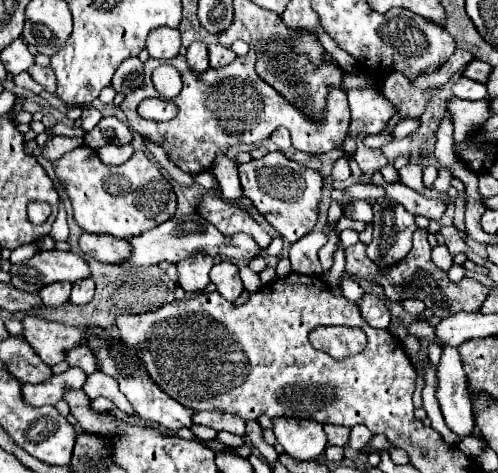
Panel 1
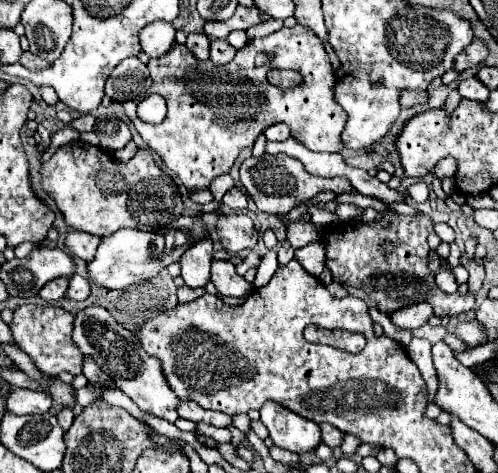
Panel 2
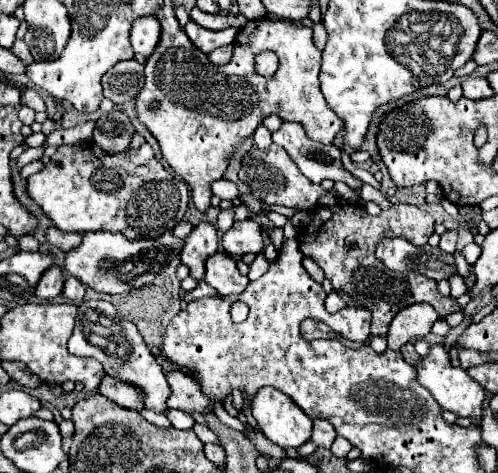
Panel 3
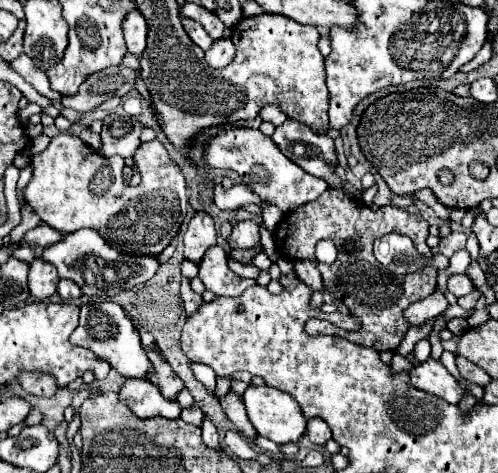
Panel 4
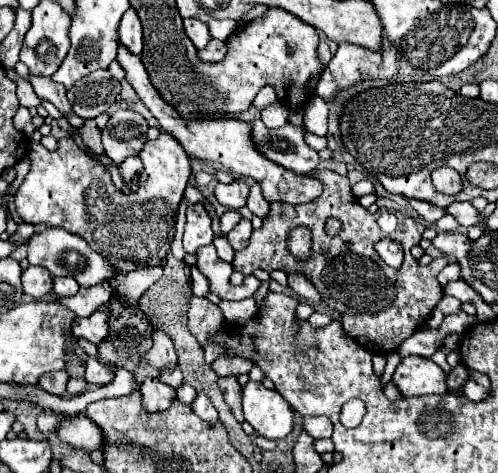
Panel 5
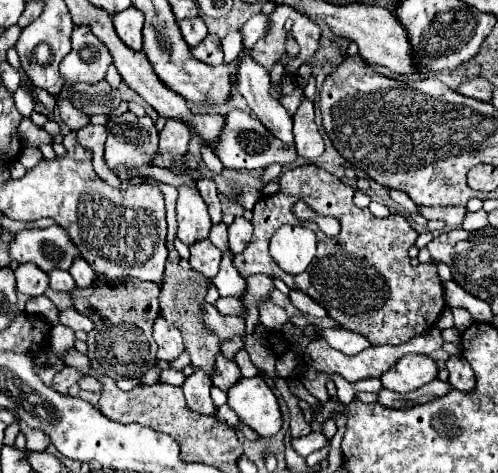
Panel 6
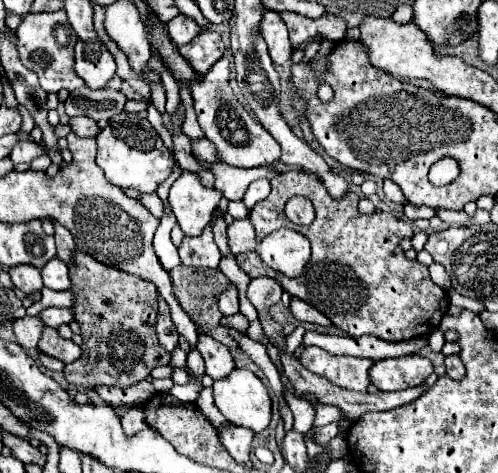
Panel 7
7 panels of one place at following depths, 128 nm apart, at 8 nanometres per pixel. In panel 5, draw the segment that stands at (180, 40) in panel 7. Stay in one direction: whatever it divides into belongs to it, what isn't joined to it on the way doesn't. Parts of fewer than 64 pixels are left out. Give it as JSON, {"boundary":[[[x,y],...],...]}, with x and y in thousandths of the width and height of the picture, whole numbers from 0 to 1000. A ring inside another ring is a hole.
{"boundary":[[[373,38],[369,42],[369,63],[378,72],[378,80],[386,85],[386,93],[406,106],[418,89],[422,89],[422,68],[418,68],[418,55],[410,55],[402,42],[390,42],[390,38]]]}

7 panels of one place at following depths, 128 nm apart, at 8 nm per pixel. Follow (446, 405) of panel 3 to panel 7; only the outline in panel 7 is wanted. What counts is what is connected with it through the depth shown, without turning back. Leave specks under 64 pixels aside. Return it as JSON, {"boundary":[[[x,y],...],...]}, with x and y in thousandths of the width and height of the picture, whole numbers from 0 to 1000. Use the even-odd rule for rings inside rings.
{"boundary":[[[819,748],[803,757],[759,761],[743,778],[743,803],[759,825],[791,829],[851,812],[867,786],[871,774],[859,757],[847,757],[843,748]]]}

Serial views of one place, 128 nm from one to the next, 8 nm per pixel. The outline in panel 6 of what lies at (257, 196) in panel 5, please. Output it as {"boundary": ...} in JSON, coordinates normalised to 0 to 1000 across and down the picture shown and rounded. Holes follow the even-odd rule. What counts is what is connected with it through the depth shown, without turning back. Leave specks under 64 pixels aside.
{"boundary":[[[546,347],[536,353],[524,370],[526,393],[522,402],[526,404],[542,383],[558,378],[558,372],[566,370],[566,364],[568,357],[560,347]]]}

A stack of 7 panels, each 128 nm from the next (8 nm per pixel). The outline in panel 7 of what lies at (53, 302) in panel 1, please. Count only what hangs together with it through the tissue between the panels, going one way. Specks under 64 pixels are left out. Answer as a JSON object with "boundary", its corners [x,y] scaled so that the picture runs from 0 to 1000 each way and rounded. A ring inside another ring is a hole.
{"boundary":[[[28,562],[20,567],[20,588],[28,596],[28,605],[48,617],[48,622],[64,622],[64,617],[80,617],[84,613],[84,584],[80,571],[68,562]]]}

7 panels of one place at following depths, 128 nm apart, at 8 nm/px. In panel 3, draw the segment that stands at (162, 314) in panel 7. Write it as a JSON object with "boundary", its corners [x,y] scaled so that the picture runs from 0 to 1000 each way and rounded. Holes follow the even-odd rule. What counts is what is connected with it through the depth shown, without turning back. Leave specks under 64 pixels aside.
{"boundary":[[[345,786],[345,791],[337,791],[337,812],[345,820],[345,837],[337,841],[337,863],[353,863],[353,867],[365,867],[378,875],[430,871],[426,850],[410,846],[410,837],[402,837],[402,820],[394,820],[390,799],[382,799],[365,786]]]}

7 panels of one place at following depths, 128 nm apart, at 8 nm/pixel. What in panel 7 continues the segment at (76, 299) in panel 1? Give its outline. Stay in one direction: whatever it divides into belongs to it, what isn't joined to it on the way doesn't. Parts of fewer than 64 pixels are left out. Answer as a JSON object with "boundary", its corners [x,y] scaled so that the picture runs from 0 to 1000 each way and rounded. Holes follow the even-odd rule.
{"boundary":[[[120,545],[100,550],[84,567],[84,592],[88,592],[88,605],[92,609],[104,609],[104,613],[141,613],[137,562]]]}

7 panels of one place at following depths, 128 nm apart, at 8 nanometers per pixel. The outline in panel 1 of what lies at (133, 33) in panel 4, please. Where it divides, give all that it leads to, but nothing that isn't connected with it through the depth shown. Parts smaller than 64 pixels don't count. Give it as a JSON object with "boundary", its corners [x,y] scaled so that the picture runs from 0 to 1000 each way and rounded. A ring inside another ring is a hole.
{"boundary":[[[349,59],[305,63],[293,85],[293,106],[305,123],[349,123],[361,106],[361,68]]]}

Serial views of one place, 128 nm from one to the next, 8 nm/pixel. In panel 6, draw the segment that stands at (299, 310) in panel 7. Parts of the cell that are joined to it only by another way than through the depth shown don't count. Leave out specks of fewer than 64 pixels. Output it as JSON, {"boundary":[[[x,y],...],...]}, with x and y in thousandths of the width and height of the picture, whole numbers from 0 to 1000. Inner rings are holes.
{"boundary":[[[582,613],[578,626],[582,626],[586,643],[590,643],[606,664],[631,668],[631,672],[651,672],[651,668],[655,668],[651,651],[647,651],[643,643],[635,643],[618,622],[610,622],[610,617],[602,617],[602,613]]]}

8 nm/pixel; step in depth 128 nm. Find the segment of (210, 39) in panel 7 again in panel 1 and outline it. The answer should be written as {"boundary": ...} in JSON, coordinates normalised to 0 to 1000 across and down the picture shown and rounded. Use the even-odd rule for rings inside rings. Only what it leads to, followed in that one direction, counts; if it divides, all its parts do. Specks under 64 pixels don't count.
{"boundary":[[[426,93],[418,97],[418,123],[422,123],[422,144],[446,144],[470,131],[474,114],[462,101],[450,101],[446,93]]]}

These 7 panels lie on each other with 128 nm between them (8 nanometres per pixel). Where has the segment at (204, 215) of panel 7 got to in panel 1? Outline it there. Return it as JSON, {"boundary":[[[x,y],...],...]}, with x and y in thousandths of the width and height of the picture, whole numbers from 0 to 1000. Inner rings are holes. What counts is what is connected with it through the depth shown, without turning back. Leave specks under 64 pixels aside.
{"boundary":[[[402,537],[378,550],[357,554],[357,605],[373,617],[410,613],[422,600],[418,575],[430,562],[430,550],[418,537]]]}

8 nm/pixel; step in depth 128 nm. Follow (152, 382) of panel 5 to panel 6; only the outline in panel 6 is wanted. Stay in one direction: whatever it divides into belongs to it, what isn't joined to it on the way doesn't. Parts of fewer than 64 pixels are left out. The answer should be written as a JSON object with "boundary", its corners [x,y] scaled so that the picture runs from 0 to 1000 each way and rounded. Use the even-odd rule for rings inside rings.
{"boundary":[[[339,778],[325,782],[321,789],[321,808],[343,812],[349,816],[365,816],[373,797],[365,791],[365,784],[355,784],[351,780]]]}

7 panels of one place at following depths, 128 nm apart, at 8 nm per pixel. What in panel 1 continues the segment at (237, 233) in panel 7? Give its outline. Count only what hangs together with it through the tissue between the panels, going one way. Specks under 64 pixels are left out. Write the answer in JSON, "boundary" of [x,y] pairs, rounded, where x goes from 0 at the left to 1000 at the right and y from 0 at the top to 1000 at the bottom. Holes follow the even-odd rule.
{"boundary":[[[418,410],[406,414],[394,436],[394,448],[406,461],[414,461],[422,474],[430,474],[450,499],[466,499],[474,490],[498,490],[522,520],[538,520],[546,507],[546,499],[530,490],[494,444],[462,427],[450,427],[442,419],[430,419]]]}

